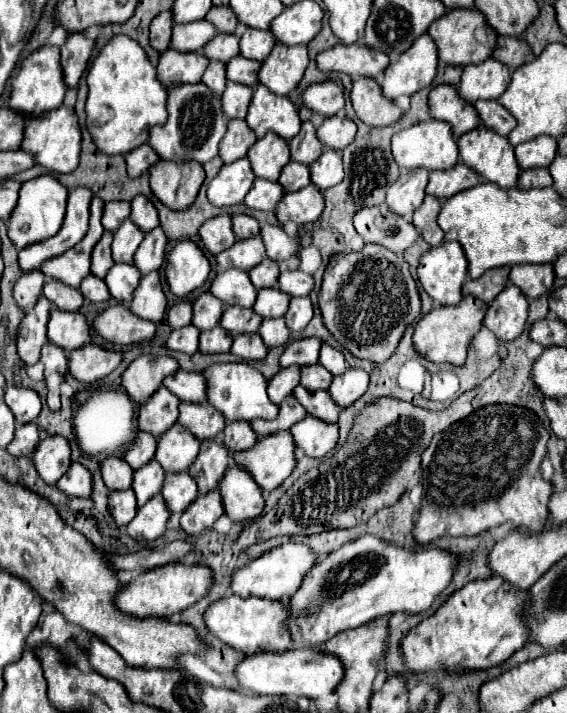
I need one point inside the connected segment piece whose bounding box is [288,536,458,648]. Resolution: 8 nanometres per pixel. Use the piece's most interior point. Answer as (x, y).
(367, 578)

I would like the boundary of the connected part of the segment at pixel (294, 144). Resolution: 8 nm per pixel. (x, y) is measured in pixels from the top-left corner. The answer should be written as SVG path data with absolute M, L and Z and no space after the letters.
M302 122L302 130L290 140L290 152L292 160L302 164L312 164L320 158L324 146L316 140L316 128L312 122Z

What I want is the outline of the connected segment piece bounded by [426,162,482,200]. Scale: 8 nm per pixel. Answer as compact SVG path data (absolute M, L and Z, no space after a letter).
M456 164L450 170L436 170L430 174L430 182L426 188L426 194L436 196L440 200L446 200L466 188L472 188L476 184L480 184L480 176L476 176L476 172L472 172L470 168L464 168L464 164Z

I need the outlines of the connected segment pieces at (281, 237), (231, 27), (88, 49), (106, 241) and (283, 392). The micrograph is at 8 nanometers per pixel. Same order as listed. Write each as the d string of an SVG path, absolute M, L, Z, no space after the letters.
M278 224L262 226L260 234L262 234L262 240L266 244L266 256L276 260L276 262L288 260L300 252L300 236L296 236L296 238L288 236L284 232L284 228Z
M228 6L224 8L210 8L210 12L206 14L206 20L212 22L220 32L226 32L226 34L234 34L236 28L238 28L238 20L236 16L232 16L232 10Z
M76 32L60 48L64 80L70 88L78 86L78 80L80 80L80 76L84 74L84 70L88 66L88 60L92 56L94 46L96 46L96 40L88 38L84 32Z
M104 232L104 236L94 246L94 252L92 252L92 274L94 276L104 278L108 270L114 266L110 244L112 244L112 232Z
M282 368L268 382L268 396L274 404L280 404L300 384L300 368Z

